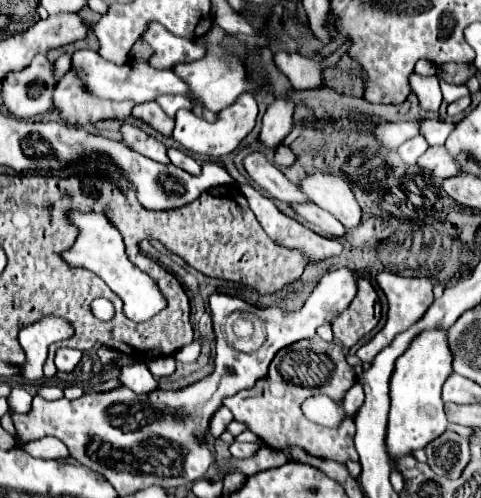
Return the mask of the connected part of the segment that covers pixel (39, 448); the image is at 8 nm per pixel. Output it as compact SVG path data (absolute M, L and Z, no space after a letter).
M42 437L38 441L28 441L22 445L32 457L42 457L42 459L58 459L58 457L68 457L66 445L56 439L56 437Z

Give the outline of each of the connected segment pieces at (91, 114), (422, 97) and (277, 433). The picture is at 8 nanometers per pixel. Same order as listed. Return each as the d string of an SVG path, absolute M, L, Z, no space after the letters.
M69 70L55 87L52 103L54 109L60 113L60 119L74 127L108 119L124 121L130 117L130 111L134 107L132 101L112 103L88 95L82 89L80 78L72 70Z
M416 71L408 79L412 93L418 97L420 107L426 111L438 111L442 103L442 91L440 91L440 79L436 75L424 77Z
M320 337L304 339L300 343L290 345L288 349L280 349L270 363L268 375L264 379L258 379L256 387L226 397L222 405L226 405L232 411L234 419L244 423L270 449L284 451L288 447L300 447L308 455L332 459L338 463L358 461L354 449L356 427L352 419L346 419L338 429L328 429L310 423L308 419L304 419L304 415L300 415L300 405L308 395L326 393L338 401L344 397L352 383L354 369L348 365L342 347L338 347L336 343L326 343Z

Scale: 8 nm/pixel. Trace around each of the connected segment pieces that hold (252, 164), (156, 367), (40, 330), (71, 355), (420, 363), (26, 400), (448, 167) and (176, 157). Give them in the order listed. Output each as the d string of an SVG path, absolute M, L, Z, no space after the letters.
M254 151L250 155L244 157L244 169L248 173L248 177L262 189L266 191L272 199L284 201L284 203L302 203L308 201L306 195L300 193L300 189L296 187L296 183L290 183L280 169L266 159L264 153Z
M171 355L154 357L151 361L148 359L146 365L154 377L164 377L171 375L175 371L176 360Z
M44 317L34 325L28 325L20 331L20 345L26 353L26 363L20 365L20 375L30 381L42 379L42 365L48 355L48 345L52 343L48 335L72 335L68 321L60 317Z
M58 349L54 361L56 361L58 371L70 373L70 371L74 371L74 367L78 365L80 357L82 357L82 351L78 351L78 349Z
M432 329L432 331L422 331L406 349L404 355L396 359L394 373L390 377L390 417L388 417L388 429L386 429L386 445L388 445L388 455L390 455L390 465L392 469L398 471L396 459L402 459L404 455L412 455L416 449L424 449L432 439L440 437L448 429L448 421L442 409L442 383L446 377L452 373L452 353L446 343L446 331L442 329Z
M14 387L6 399L8 399L8 405L10 405L12 413L28 413L30 411L32 395L26 389Z
M428 147L428 151L418 159L418 165L426 171L430 171L438 179L446 179L458 173L456 161L448 155L446 147Z
M172 147L172 149L168 149L168 157L170 157L170 161L172 161L176 167L188 171L190 175L200 175L200 165L198 165L188 153Z

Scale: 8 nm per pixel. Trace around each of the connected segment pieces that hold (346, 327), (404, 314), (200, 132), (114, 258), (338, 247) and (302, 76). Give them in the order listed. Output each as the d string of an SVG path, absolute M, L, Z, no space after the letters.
M358 281L358 295L352 305L332 321L334 341L343 347L352 347L366 333L370 333L380 321L380 305L378 295L370 281Z
M380 271L380 273L376 273L376 281L388 299L388 319L386 319L386 325L366 345L362 345L358 349L356 355L362 361L372 361L374 355L394 339L396 333L408 329L414 321L418 321L420 315L424 315L432 303L432 281L428 277L402 277L402 275L396 275L390 271Z
M250 93L242 95L240 99L236 99L236 103L222 109L218 113L216 123L208 123L202 117L196 117L192 111L180 109L176 113L176 125L174 125L174 131L172 131L172 139L192 153L208 155L208 157L222 157L230 151L234 151L240 145L240 141L254 129L256 117L258 117L258 105L256 105L254 95L250 95Z
M70 211L68 213L68 222L79 230L79 235L72 247L64 255L64 259L74 265L74 267L84 267L92 273L96 273L122 301L124 301L124 313L128 319L140 323L148 321L156 313L160 313L166 307L166 299L160 293L156 281L148 277L144 271L140 271L136 265L132 265L124 253L124 241L120 231L108 221L106 215L102 213L82 213L82 211Z
M240 185L240 191L242 191L244 197L248 199L248 205L250 205L250 209L254 211L254 215L256 215L258 223L262 225L262 229L266 231L266 235L268 235L270 239L274 239L280 247L288 247L288 249L294 249L294 251L300 251L300 253L308 255L308 261L310 261L310 263L322 261L322 259L328 259L328 257L336 257L336 255L340 255L340 253L344 251L344 245L342 245L340 241L322 237L322 235L310 231L308 227L300 225L298 221L286 217L284 213L280 213L278 207L276 207L268 197L264 197L260 191L256 191L252 185Z
M344 39L340 48L324 61L314 61L302 53L278 51L278 53L274 53L274 63L288 77L294 91L316 89L323 81L323 71L336 65L338 60L348 51L348 47L350 47L350 41Z

